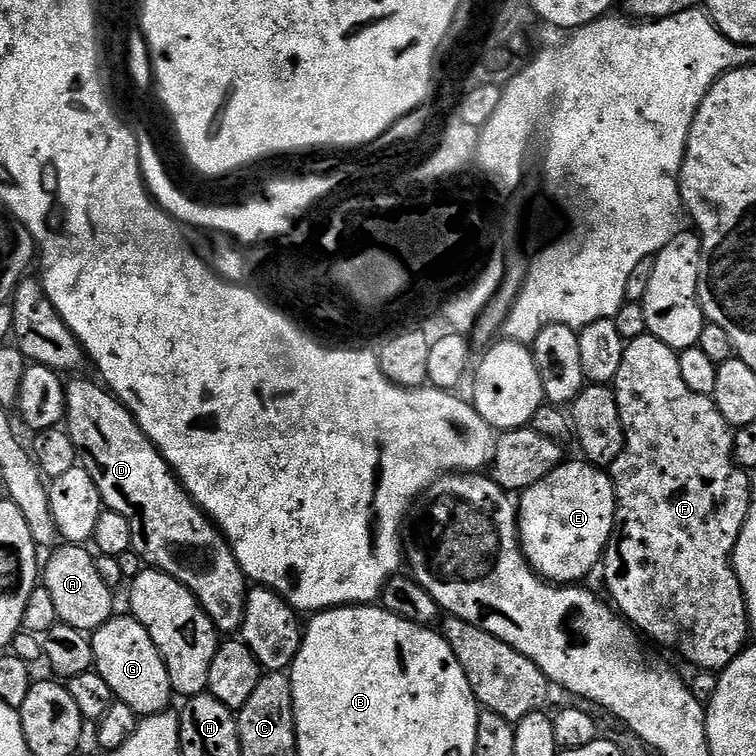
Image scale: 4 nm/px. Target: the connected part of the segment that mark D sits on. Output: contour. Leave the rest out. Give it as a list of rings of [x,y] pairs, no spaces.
[[[95,379],[71,380],[67,381],[64,389],[64,410],[66,427],[76,447],[79,467],[86,469],[90,478],[94,478],[94,486],[98,486],[98,494],[102,494],[105,509],[122,514],[122,518],[130,522],[132,551],[138,553],[145,565],[170,574],[182,582],[182,586],[189,588],[200,599],[200,605],[206,610],[217,633],[239,633],[244,617],[244,596],[250,584],[240,569],[234,550],[228,545],[228,539],[188,497],[188,492],[180,485],[180,479],[172,467],[149,442],[148,435],[137,426],[136,418],[130,415],[107,387],[101,386]]]

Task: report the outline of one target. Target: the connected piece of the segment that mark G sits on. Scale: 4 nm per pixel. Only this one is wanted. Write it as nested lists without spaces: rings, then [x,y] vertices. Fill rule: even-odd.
[[[130,614],[113,615],[111,620],[106,621],[96,632],[91,633],[92,662],[94,670],[102,674],[106,686],[110,686],[113,697],[130,706],[130,710],[136,712],[137,717],[157,716],[159,712],[169,711],[174,693],[170,686],[170,674],[166,674],[166,662],[162,662],[162,654],[158,654],[158,646],[154,646],[154,638],[143,626]]]

